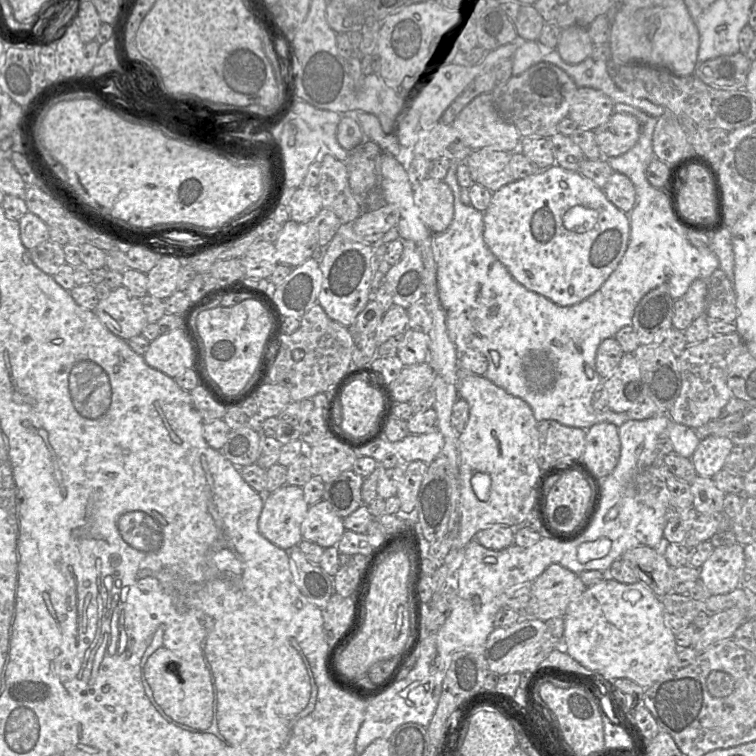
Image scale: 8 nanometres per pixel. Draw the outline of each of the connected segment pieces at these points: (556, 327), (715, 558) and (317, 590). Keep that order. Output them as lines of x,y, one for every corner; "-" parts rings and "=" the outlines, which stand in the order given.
615,104
614,113
632,115
640,122
640,136
636,144
624,154
606,159
614,172
622,173
630,179
636,191
636,202
629,212
629,243
618,267
607,281
577,305
557,306
514,281
485,244
483,212
460,200
458,163
453,163
443,180
454,195
454,219
445,232
432,235
432,251
437,264
439,299
446,311
449,337
457,349
458,358
460,353
467,350
482,353
488,361
485,377
508,395
524,402
537,422
555,420
566,426
587,430
601,422
620,427
630,420
628,413
617,413
610,409
596,410
592,406
593,393
603,380
595,366
599,344
604,339
613,337
622,327
631,325
637,303
650,290
666,290
673,300
683,298
693,281
699,278
707,280
720,268
719,260
712,250
698,249
689,243
686,238
688,229
676,217
667,190
651,186
646,178
646,169
655,158
652,135
658,118
626,104
=
735,543
715,547
699,569
699,579
711,595
730,593
742,585
744,546
=
298,545
286,551
295,584
314,605
324,608
336,593
333,576
325,572
319,564
309,561

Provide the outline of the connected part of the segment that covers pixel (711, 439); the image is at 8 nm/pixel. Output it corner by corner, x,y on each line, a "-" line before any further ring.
708,436
701,439
691,457
697,474
713,478
724,469
725,461
733,446
728,437

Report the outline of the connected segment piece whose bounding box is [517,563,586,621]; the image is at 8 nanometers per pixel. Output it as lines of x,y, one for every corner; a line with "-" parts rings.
551,564
533,581
528,604
517,612
522,619
548,621
563,617
568,605
585,589
579,574
560,564

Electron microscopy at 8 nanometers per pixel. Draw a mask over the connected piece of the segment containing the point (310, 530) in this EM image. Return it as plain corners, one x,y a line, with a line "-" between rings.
323,499
310,505
301,526
303,539
323,548
337,546
345,531
343,518
339,517

